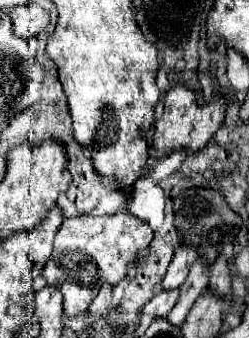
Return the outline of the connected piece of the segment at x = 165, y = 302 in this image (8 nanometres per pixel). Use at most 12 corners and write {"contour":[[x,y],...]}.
{"contour":[[161,289],[145,307],[143,315],[167,317],[177,291]]}

